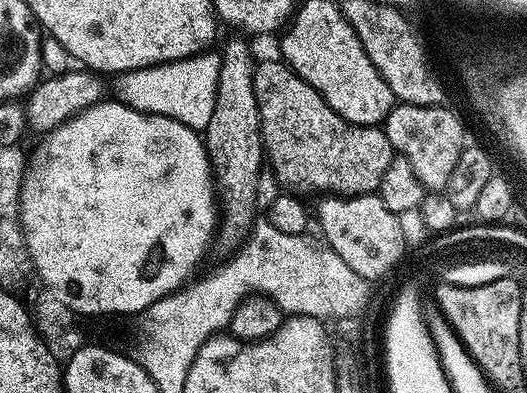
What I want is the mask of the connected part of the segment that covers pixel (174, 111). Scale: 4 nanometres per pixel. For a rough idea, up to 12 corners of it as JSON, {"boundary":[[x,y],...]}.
{"boundary":[[220,57],[117,74],[115,98],[200,133],[216,108]]}

